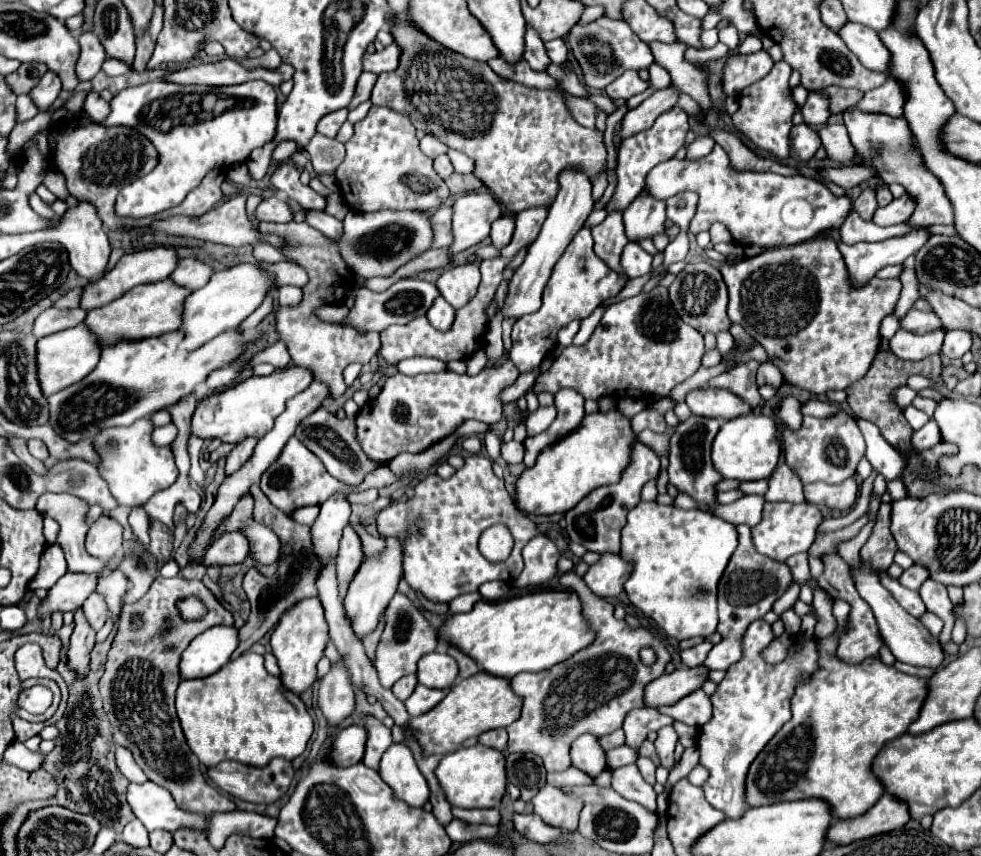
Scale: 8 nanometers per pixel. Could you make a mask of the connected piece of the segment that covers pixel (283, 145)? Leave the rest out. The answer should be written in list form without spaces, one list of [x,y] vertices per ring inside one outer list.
[[[283,141],[276,145],[272,158],[278,164],[290,158],[298,150],[298,144],[295,141]]]

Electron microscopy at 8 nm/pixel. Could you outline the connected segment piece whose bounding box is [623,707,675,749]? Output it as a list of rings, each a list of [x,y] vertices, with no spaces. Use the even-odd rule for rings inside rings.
[[[641,707],[641,709],[633,709],[627,713],[623,721],[623,731],[627,735],[627,743],[633,749],[639,749],[639,745],[647,739],[651,731],[659,731],[661,727],[673,725],[673,723],[675,723],[673,719],[669,719],[663,713],[657,713],[657,709]]]

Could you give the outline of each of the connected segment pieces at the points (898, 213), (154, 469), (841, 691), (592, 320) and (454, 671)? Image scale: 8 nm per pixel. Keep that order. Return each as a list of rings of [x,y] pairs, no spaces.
[[[905,193],[905,195],[901,195],[899,199],[893,199],[887,207],[879,207],[879,209],[875,211],[873,223],[881,225],[881,227],[905,223],[905,221],[913,215],[915,207],[917,207],[915,199],[913,199],[909,193]]]
[[[143,417],[131,427],[105,429],[95,437],[95,447],[101,453],[101,465],[97,469],[109,483],[113,497],[123,507],[139,507],[147,503],[153,493],[173,485],[179,475],[171,449],[155,447],[151,443],[151,431],[153,431],[153,425],[149,417]]]
[[[835,599],[833,615],[839,627],[831,637],[819,641],[821,669],[811,681],[797,687],[791,699],[793,717],[751,763],[745,779],[749,807],[815,797],[829,803],[833,819],[853,819],[883,795],[883,785],[871,773],[871,761],[887,741],[901,737],[919,715],[927,679],[909,677],[879,659],[867,659],[861,665],[839,661],[833,655],[835,639],[847,623],[849,609],[847,601]]]
[[[598,306],[588,318],[581,321],[580,329],[573,340],[575,346],[580,347],[587,343],[591,334],[595,330],[595,327],[599,324],[604,312],[605,308]]]
[[[443,649],[431,651],[419,661],[417,679],[421,685],[431,689],[449,689],[459,677],[457,663],[451,655],[447,655]]]

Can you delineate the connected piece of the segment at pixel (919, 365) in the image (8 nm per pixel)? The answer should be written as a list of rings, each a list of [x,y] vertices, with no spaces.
[[[891,349],[889,351],[879,351],[869,373],[857,381],[857,385],[853,389],[847,389],[849,393],[849,407],[853,409],[853,413],[859,417],[859,419],[867,419],[867,421],[873,421],[883,437],[893,445],[893,447],[899,447],[899,449],[909,449],[911,445],[911,436],[913,429],[907,422],[901,409],[897,409],[897,405],[893,405],[893,401],[889,401],[889,393],[897,387],[897,385],[903,385],[907,383],[907,377],[909,375],[919,374],[924,377],[940,377],[942,373],[942,362],[939,358],[939,354],[934,354],[920,361],[903,361],[899,359]]]

